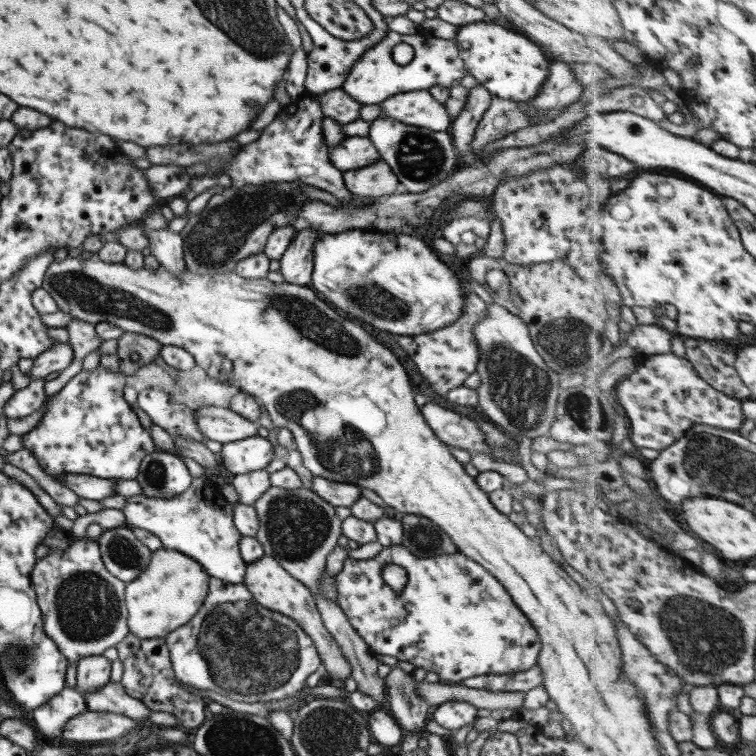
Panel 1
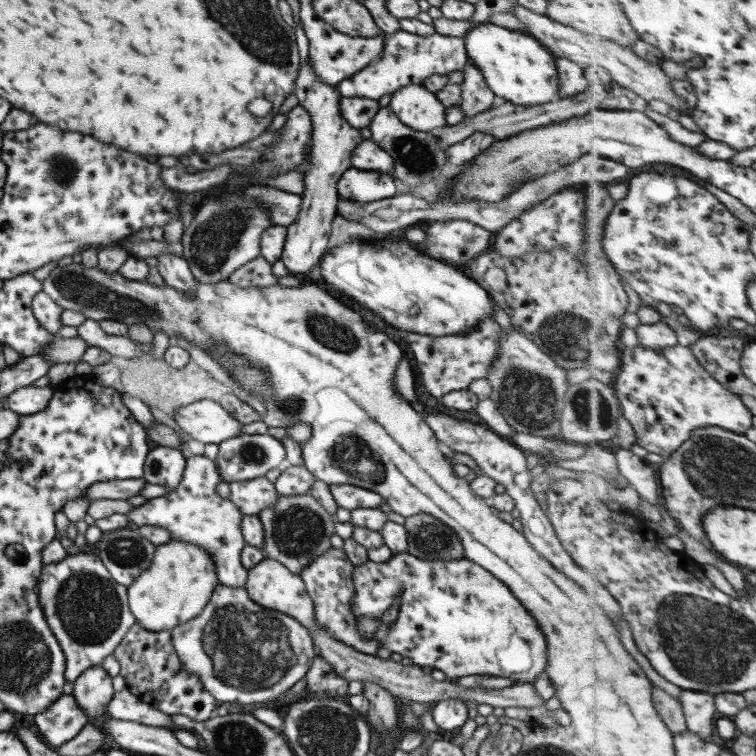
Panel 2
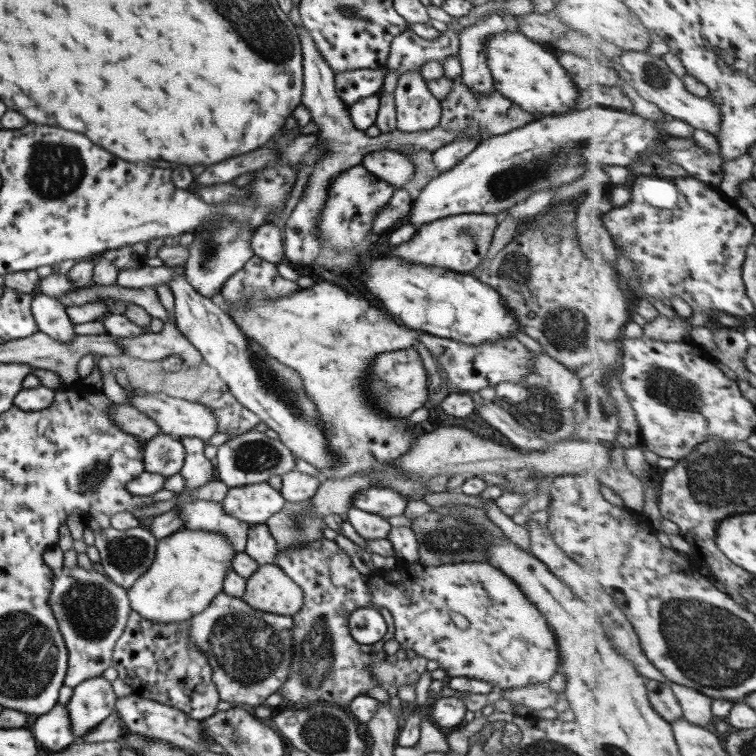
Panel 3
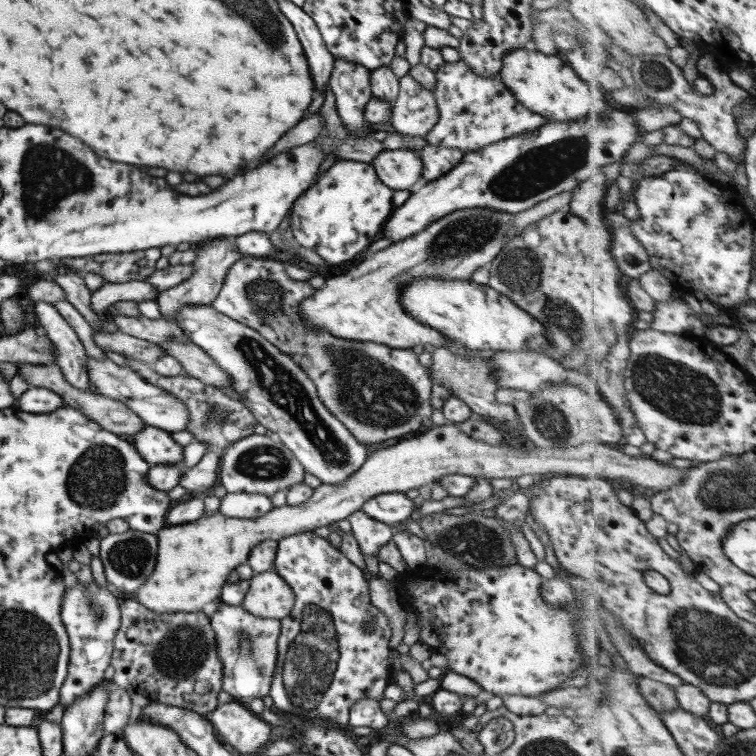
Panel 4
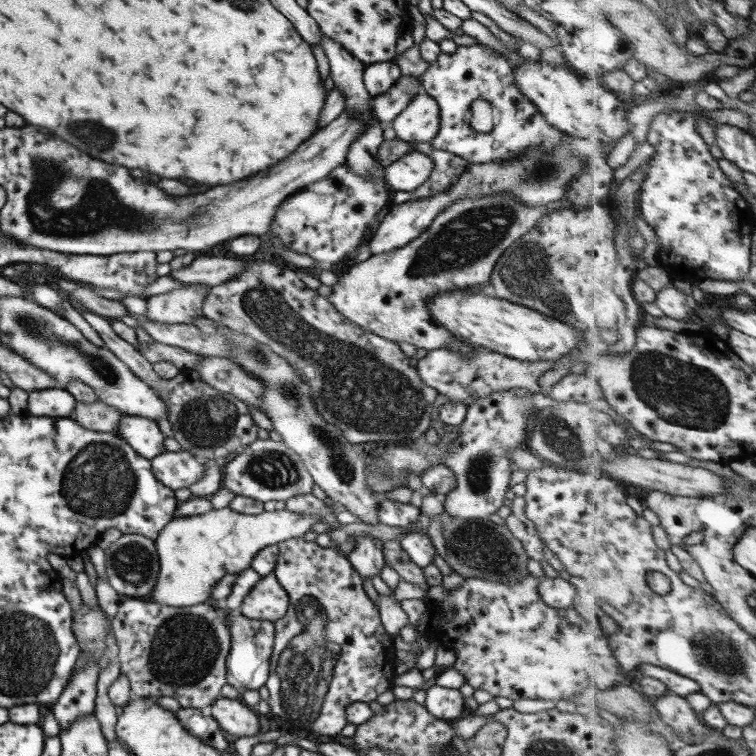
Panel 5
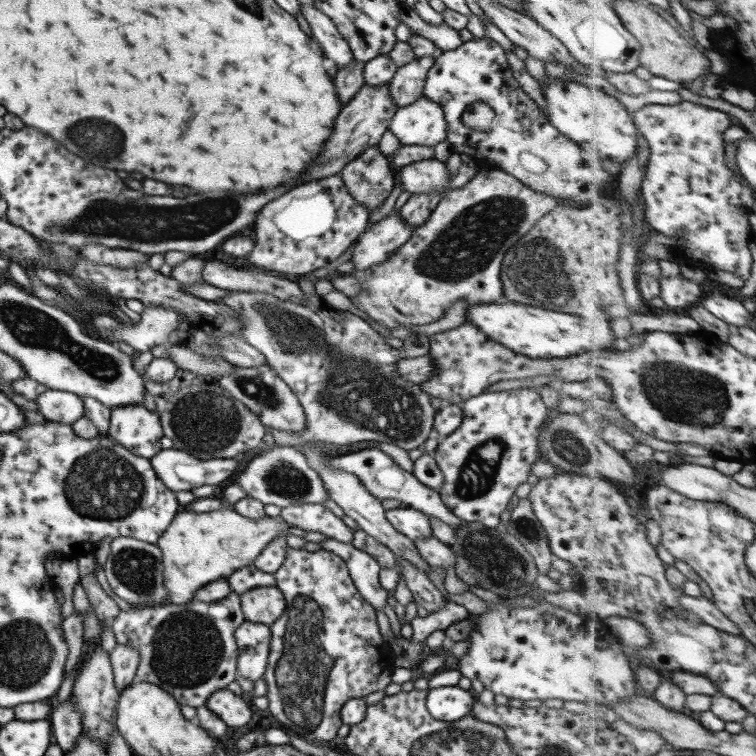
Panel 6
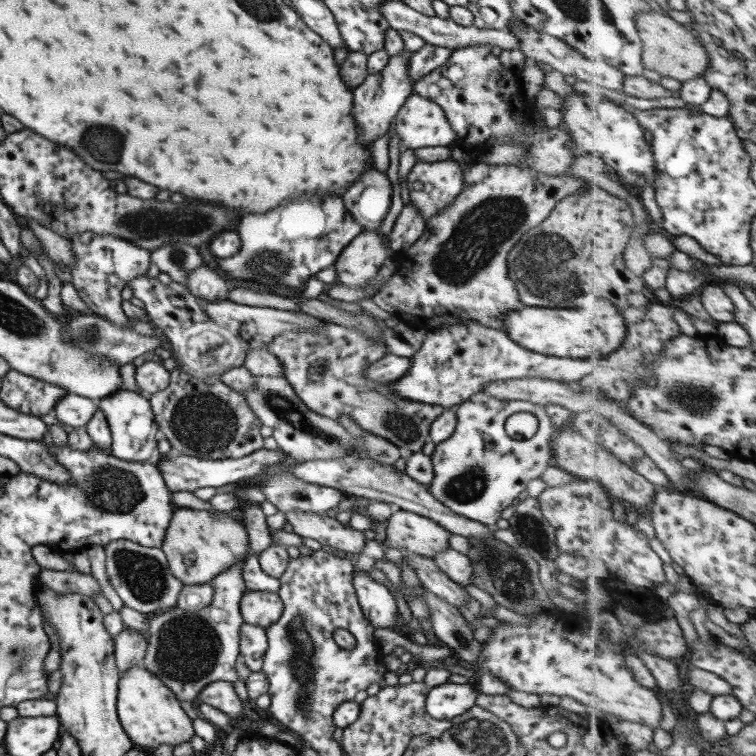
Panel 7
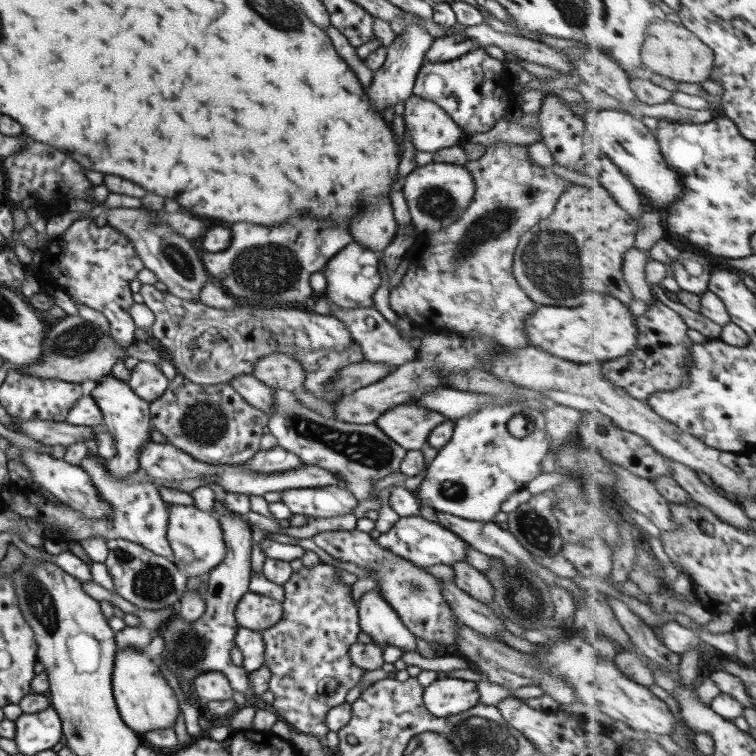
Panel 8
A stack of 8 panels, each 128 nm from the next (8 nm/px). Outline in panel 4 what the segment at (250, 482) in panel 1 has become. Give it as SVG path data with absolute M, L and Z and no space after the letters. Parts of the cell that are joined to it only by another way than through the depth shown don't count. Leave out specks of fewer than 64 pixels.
M254 492L227 493L220 500L219 512L228 518L256 520L274 509L270 497Z

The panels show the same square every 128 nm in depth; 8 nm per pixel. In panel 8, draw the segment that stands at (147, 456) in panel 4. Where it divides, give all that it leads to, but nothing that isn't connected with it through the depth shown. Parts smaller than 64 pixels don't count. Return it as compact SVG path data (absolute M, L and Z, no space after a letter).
M108 376L99 379L97 385L87 393L100 407L105 429L115 438L117 453L104 461L105 468L114 478L124 478L134 474L139 469L139 448L152 441L150 402L140 398L128 382Z

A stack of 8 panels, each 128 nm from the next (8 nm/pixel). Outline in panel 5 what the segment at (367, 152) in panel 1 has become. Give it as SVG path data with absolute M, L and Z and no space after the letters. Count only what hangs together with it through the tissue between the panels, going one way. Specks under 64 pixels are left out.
M413 151L384 166L384 180L396 191L412 193L431 177L433 168L432 158Z

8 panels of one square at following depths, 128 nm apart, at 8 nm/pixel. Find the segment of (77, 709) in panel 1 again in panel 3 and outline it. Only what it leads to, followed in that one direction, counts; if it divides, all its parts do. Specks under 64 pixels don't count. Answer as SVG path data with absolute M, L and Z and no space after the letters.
M60 703L38 717L32 726L32 732L37 742L42 744L43 751L49 753L69 747L76 740L67 708Z

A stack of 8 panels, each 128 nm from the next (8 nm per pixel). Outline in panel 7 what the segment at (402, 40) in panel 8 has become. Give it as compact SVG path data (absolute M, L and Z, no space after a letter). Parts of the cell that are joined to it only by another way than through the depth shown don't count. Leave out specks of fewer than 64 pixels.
M404 48L400 54L389 57L386 68L380 74L369 74L369 76L353 90L354 104L354 120L358 122L358 126L362 128L362 136L360 140L372 144L379 138L382 138L390 123L402 108L406 99L412 95L413 83L408 76L409 60L413 52Z

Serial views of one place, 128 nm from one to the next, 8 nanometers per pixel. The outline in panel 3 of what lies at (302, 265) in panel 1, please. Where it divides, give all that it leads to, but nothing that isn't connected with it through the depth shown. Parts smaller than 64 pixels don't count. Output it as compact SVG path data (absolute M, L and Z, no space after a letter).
M302 28L298 31L301 52L303 56L303 88L301 104L311 112L311 120L319 126L318 138L324 146L324 155L320 161L314 164L310 170L310 185L304 189L303 197L298 201L288 218L284 228L286 243L286 256L290 263L300 263L311 266L315 258L322 250L319 243L319 228L317 222L324 208L328 187L333 178L343 170L351 166L360 165L366 154L376 150L404 150L421 149L436 151L438 148L448 146L460 137L453 130L446 130L440 125L420 133L407 133L394 129L389 133L380 133L377 137L369 137L365 131L358 130L352 122L349 110L345 102L338 96L335 88L335 74L330 70L328 62L320 56L320 50L314 46L314 38L308 34L308 30Z

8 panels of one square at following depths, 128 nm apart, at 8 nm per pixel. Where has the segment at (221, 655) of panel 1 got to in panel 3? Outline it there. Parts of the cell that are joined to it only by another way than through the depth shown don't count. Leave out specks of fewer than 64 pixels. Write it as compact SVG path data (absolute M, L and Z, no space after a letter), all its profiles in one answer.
M224 591L200 613L195 614L188 622L188 642L196 645L207 656L213 670L213 681L220 700L233 705L250 704L250 706L265 705L265 700L281 688L287 681L290 663L293 659L292 629L294 618L290 615L263 613L254 610L243 598L234 598Z

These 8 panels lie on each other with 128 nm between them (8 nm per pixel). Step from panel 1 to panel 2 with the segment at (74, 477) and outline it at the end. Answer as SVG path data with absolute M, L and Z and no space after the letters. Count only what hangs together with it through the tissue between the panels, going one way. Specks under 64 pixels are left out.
M142 476L137 479L120 479L117 481L97 482L86 491L84 497L90 502L96 500L126 500L140 495L146 487L147 480Z

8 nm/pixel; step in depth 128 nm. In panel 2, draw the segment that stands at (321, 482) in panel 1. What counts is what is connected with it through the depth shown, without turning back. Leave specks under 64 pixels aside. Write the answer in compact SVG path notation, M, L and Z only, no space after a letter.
M350 484L330 485L328 486L338 507L353 511L358 508L376 508L384 504L385 500L374 491Z

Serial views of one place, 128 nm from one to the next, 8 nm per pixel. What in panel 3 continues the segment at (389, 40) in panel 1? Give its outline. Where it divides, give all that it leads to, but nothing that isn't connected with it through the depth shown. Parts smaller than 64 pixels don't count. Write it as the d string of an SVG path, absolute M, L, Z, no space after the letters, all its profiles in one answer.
M408 28L392 41L388 61L384 65L384 69L358 69L335 74L336 93L338 93L338 96L345 102L348 108L348 106L356 104L362 98L372 95L378 96L383 89L384 79L389 72L397 72L399 76L404 76L406 72L414 72L414 70L420 72L426 61L438 61L440 64L443 64L446 58L458 58L458 52L460 52L459 34L456 34L454 31L446 30L440 33L440 37L429 40L418 37Z

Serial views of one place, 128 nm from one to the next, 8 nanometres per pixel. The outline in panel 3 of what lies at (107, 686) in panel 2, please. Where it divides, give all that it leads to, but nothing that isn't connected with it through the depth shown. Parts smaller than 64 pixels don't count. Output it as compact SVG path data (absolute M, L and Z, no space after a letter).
M95 676L75 686L72 697L65 706L75 742L108 718L115 710L116 701L111 682L102 676Z

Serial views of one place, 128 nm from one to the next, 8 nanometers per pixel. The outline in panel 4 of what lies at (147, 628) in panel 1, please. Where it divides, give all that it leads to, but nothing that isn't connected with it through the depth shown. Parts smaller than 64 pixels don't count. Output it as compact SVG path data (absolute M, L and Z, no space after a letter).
M447 422L441 426L434 426L426 433L412 436L412 438L400 440L399 443L374 451L367 455L365 463L351 474L346 480L339 482L338 485L324 484L313 490L312 497L304 505L274 508L256 518L256 520L246 520L242 518L228 518L218 511L214 516L200 518L195 522L180 524L180 526L165 526L157 535L157 562L148 577L140 588L134 592L134 598L143 604L148 610L155 613L193 613L202 611L206 604L216 600L220 596L223 586L227 583L230 574L236 567L247 563L248 555L252 551L252 546L258 543L273 539L280 541L282 538L296 534L315 531L317 528L330 527L331 523L345 520L355 511L361 510L362 506L370 498L380 494L392 492L406 492L412 489L419 489L422 486L431 486L441 476L447 474L468 475L492 478L511 478L518 479L521 476L532 475L574 475L577 477L601 477L615 481L629 481L642 489L653 489L655 492L668 491L672 487L682 485L687 478L687 469L676 468L661 461L652 459L651 456L630 456L625 454L622 449L607 442L587 442L580 446L568 446L563 448L528 447L521 449L514 447L498 447L477 440L474 435L466 435L460 431L458 424Z

